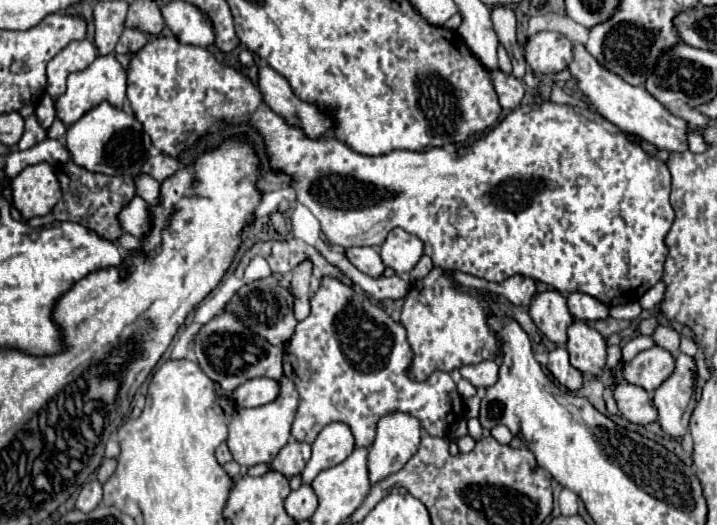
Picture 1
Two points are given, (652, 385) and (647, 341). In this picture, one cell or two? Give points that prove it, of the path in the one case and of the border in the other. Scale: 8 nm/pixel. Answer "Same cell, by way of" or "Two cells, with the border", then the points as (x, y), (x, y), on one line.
Two cells, with the border (623, 364), (630, 362), (637, 354), (639, 354), (639, 352), (642, 352), (643, 350), (648, 350), (649, 348), (652, 348), (654, 345), (656, 345)

